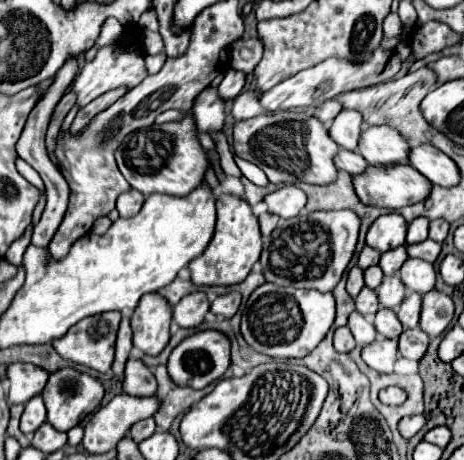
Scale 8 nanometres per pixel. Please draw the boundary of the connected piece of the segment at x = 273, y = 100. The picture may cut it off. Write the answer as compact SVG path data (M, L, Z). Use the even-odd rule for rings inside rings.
M378 46L370 60L366 60L364 64L352 64L350 60L342 60L342 58L328 58L322 64L316 64L312 68L306 68L302 72L298 72L296 76L284 80L282 84L274 86L272 90L264 92L260 96L262 106L268 112L276 112L276 110L292 110L292 108L304 108L310 104L322 104L330 98L336 98L342 92L350 92L350 90L358 90L358 88L366 88L366 86L374 86L378 82L386 82L390 78L394 78L402 68L402 60L396 54L396 50L386 50L382 46Z

